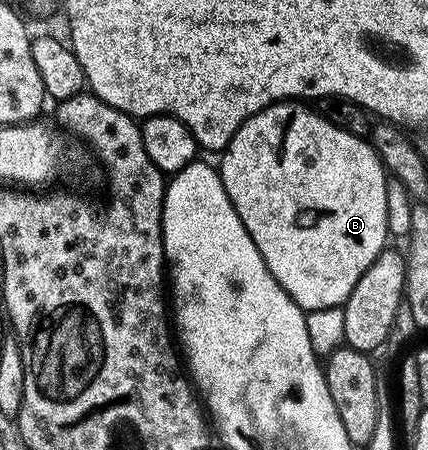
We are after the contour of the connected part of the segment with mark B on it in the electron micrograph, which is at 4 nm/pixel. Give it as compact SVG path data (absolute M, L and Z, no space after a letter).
M288 99L275 102L261 112L252 114L250 119L243 122L243 127L234 133L233 139L230 140L227 148L222 152L221 157L223 159L221 163L219 162L219 170L226 193L233 203L242 225L249 231L254 245L261 251L267 270L278 282L280 289L286 291L299 305L300 309L310 311L344 306L361 275L386 248L389 241L386 201L386 187L389 177L376 148L366 138L363 140L336 127L335 124L304 105L306 105L304 102Z

